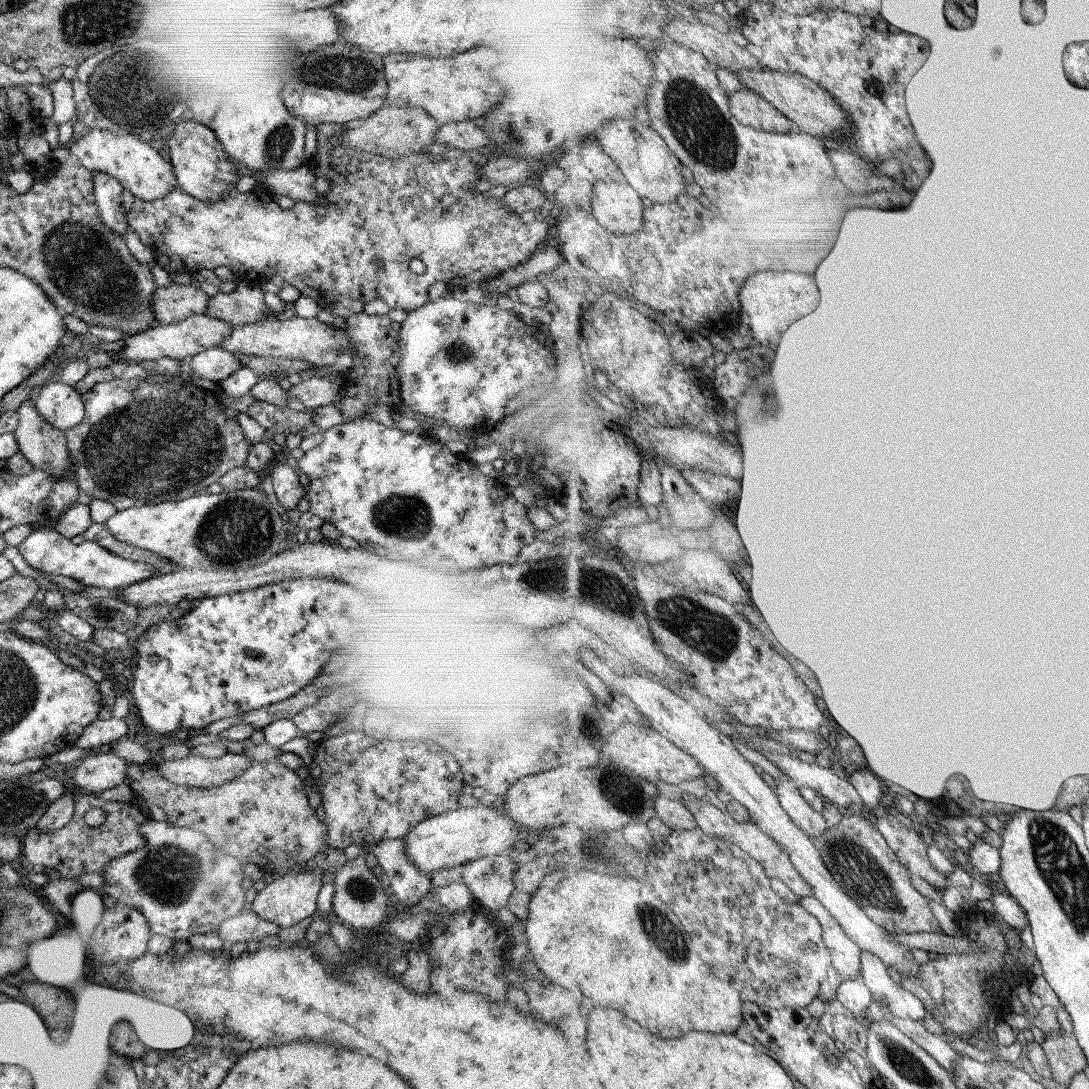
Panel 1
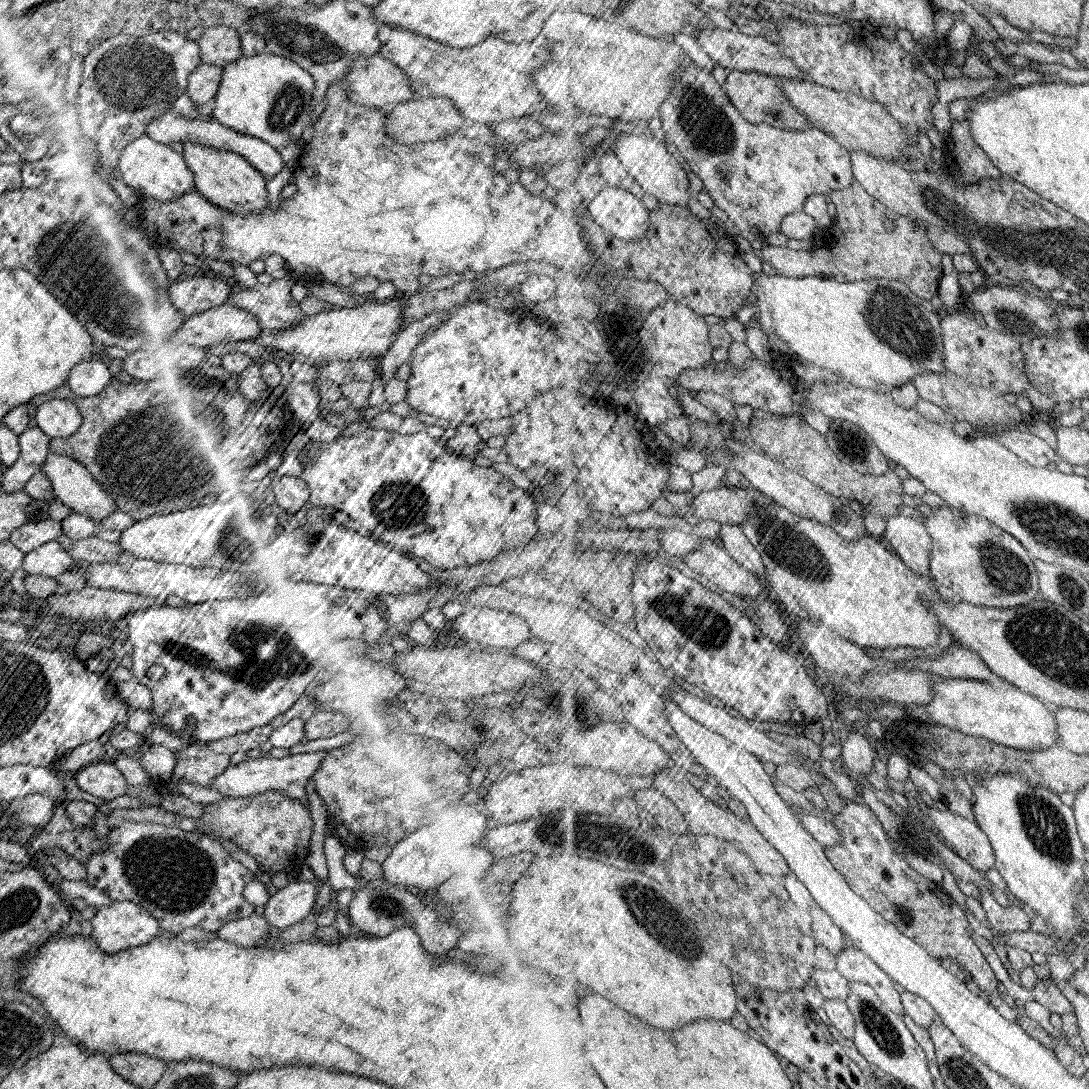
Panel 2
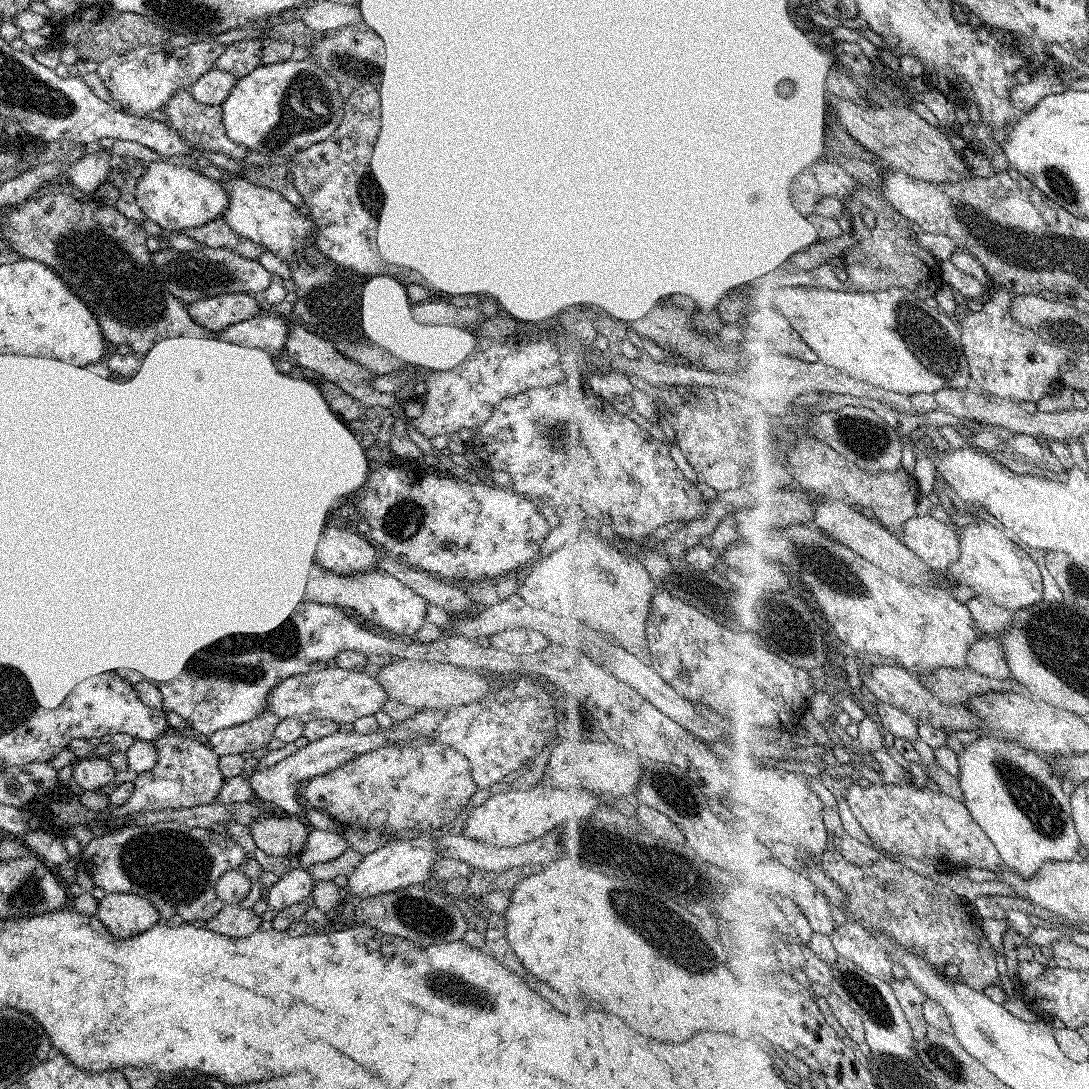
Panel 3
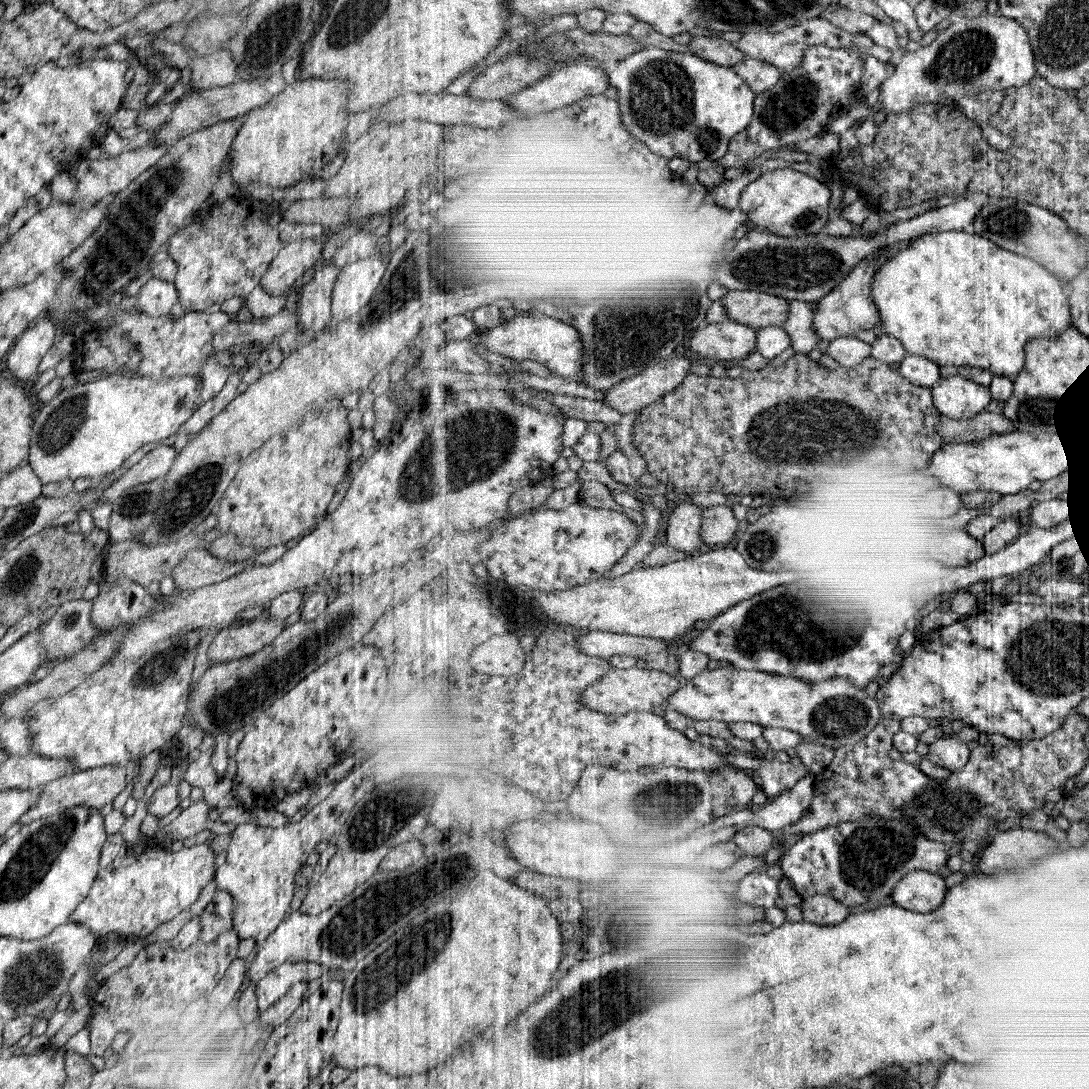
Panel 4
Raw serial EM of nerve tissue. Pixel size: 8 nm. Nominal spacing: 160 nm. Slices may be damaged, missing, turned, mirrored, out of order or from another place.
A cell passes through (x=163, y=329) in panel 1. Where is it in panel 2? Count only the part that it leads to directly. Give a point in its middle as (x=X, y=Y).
(x=228, y=323)

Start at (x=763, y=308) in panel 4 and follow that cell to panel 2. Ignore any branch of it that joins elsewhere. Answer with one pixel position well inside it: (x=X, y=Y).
(x=191, y=295)

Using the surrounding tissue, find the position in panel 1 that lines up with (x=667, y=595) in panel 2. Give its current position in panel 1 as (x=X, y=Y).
(x=671, y=603)

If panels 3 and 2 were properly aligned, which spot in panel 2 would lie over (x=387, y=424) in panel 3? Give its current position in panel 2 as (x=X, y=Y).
(x=383, y=409)

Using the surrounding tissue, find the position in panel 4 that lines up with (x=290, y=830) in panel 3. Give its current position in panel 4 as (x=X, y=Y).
(x=762, y=829)

